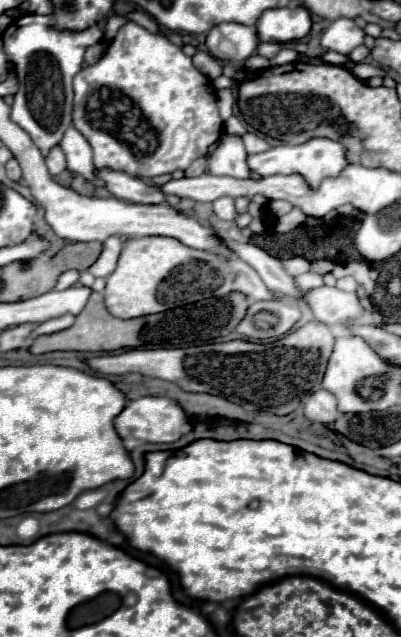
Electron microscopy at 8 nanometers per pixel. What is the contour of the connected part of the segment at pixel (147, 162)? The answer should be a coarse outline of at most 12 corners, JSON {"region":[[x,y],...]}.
{"region":[[127,21],[73,79],[95,167],[153,179],[207,157],[215,87]]}

